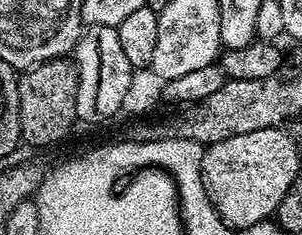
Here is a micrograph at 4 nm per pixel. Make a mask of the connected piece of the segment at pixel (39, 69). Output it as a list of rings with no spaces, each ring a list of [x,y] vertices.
[[[67,57],[35,65],[19,77],[19,131],[28,146],[55,145],[77,125],[78,82],[74,60]]]

